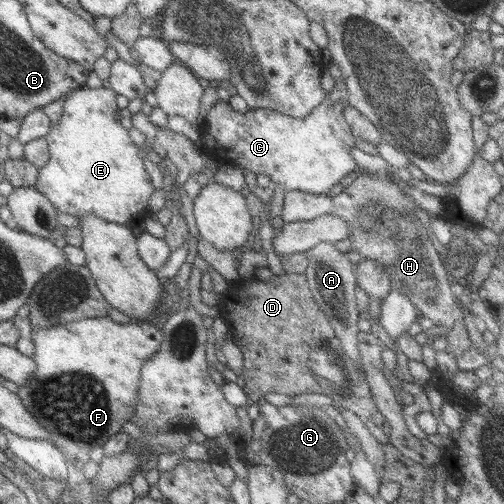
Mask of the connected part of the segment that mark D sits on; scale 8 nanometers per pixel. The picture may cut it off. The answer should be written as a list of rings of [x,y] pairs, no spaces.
[[[286,273],[284,276],[274,275],[271,279],[262,282],[255,276],[247,279],[239,278],[236,282],[228,282],[228,287],[219,295],[217,305],[219,318],[228,328],[226,341],[240,341],[246,396],[253,403],[268,392],[278,392],[290,397],[302,393],[323,393],[363,422],[371,420],[376,426],[382,426],[385,418],[376,410],[373,398],[368,392],[369,386],[364,371],[344,354],[326,313],[321,311],[318,303],[313,299],[305,276]]]

